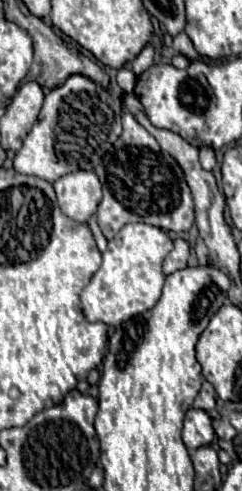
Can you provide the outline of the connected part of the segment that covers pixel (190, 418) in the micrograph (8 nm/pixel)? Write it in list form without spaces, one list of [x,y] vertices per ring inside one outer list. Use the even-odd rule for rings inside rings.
[[[189,409],[185,413],[185,423],[183,423],[183,443],[189,449],[197,449],[203,445],[209,445],[215,437],[211,417],[203,409]]]

